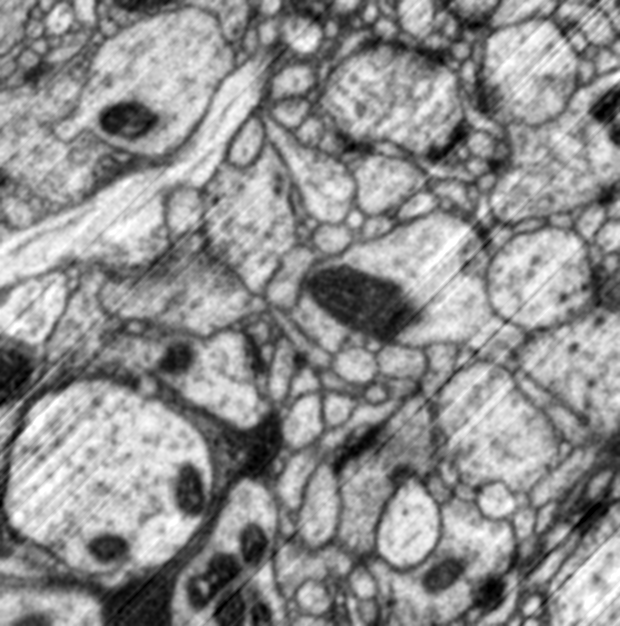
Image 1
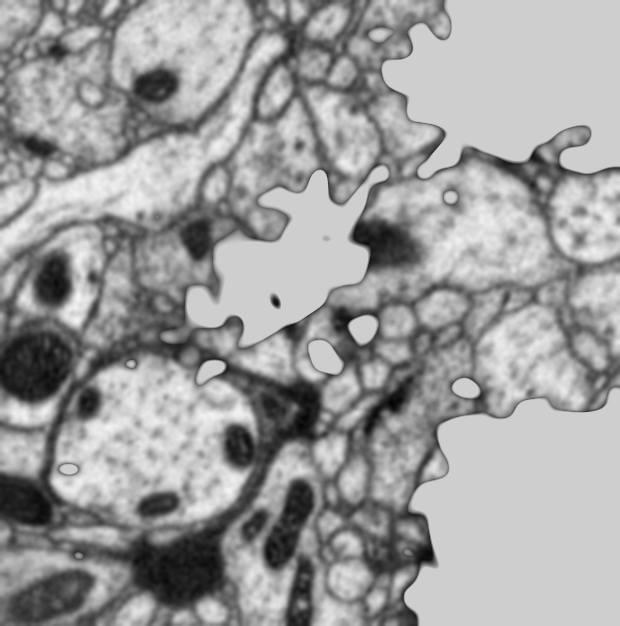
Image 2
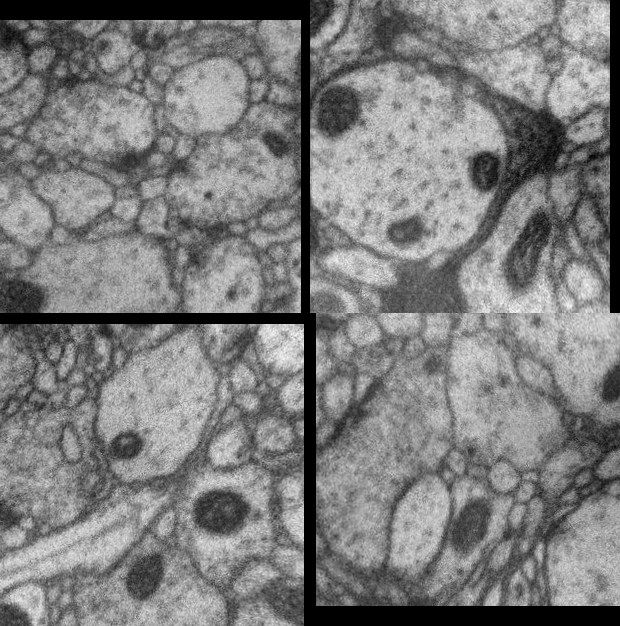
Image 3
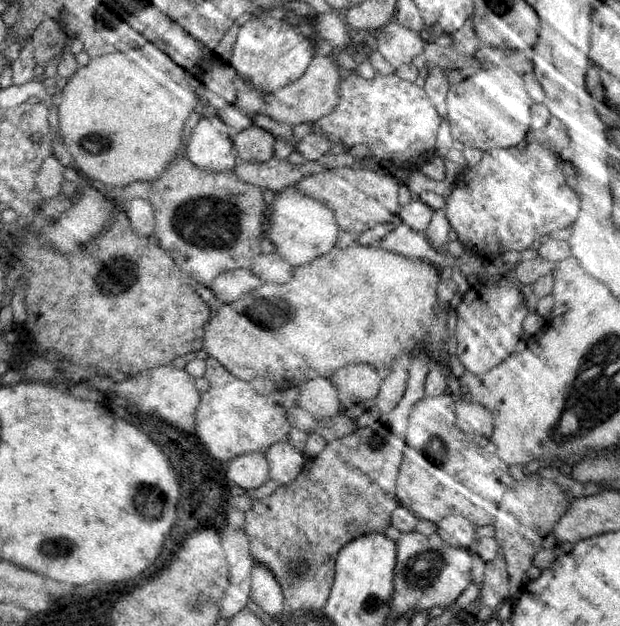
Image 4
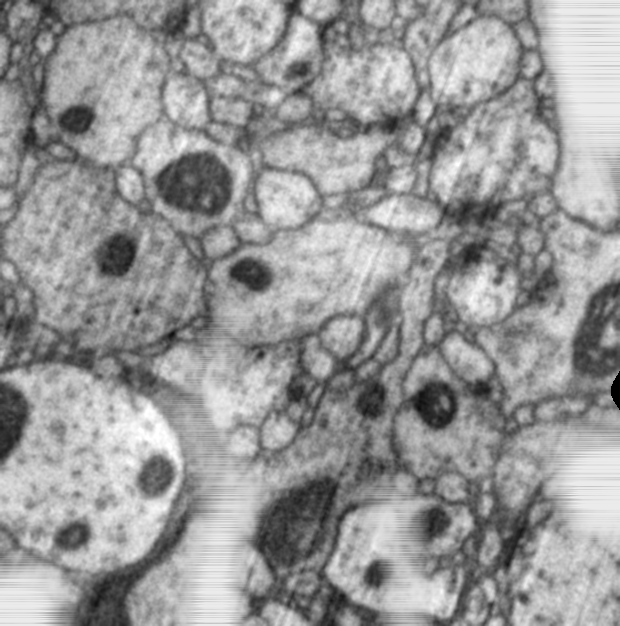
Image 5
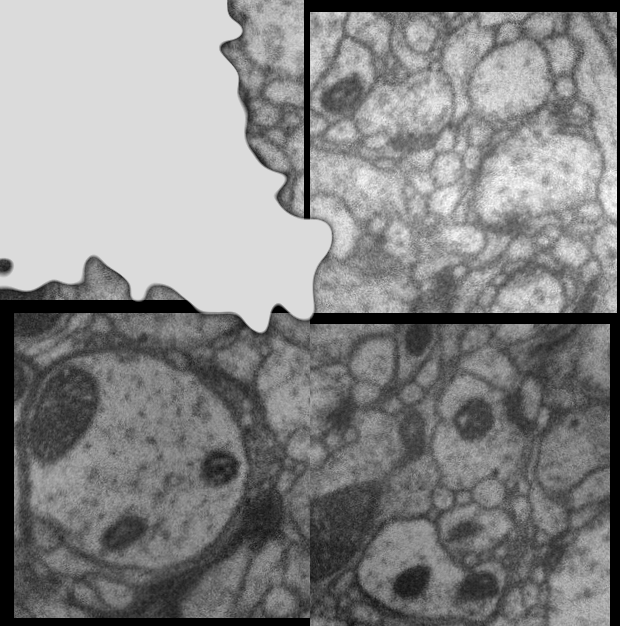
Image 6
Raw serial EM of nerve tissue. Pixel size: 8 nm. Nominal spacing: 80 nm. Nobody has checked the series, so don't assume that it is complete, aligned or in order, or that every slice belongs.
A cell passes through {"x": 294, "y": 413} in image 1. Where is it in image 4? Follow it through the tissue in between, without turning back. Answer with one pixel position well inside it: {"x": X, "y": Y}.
{"x": 246, "y": 473}

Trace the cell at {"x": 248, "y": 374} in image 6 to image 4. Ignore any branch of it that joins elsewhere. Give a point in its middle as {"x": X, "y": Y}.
{"x": 166, "y": 393}

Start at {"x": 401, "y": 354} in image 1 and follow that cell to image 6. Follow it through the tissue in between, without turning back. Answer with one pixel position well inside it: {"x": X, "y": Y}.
{"x": 374, "y": 361}

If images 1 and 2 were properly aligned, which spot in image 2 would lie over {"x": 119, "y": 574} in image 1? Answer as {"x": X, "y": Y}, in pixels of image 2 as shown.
{"x": 166, "y": 528}

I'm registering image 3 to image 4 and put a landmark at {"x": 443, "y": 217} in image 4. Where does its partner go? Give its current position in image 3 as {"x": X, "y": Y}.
{"x": 159, "y": 202}

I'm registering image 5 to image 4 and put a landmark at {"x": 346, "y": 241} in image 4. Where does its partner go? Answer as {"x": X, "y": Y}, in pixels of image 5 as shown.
{"x": 325, "y": 207}

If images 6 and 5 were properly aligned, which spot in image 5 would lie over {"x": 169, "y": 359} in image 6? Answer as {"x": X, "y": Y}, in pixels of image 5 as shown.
{"x": 104, "y": 367}

